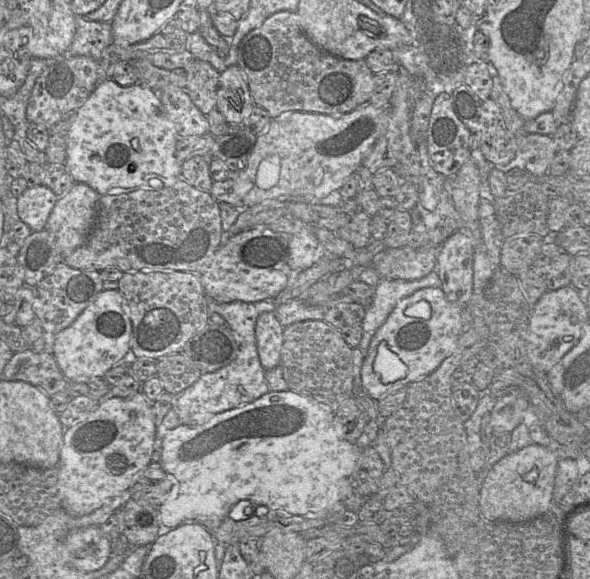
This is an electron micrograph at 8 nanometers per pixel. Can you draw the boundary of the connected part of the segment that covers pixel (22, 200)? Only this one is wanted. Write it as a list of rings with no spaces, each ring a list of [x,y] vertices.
[[[43,184],[27,188],[17,198],[19,219],[26,223],[32,231],[45,229],[58,198],[50,188]]]

